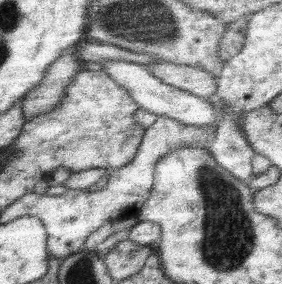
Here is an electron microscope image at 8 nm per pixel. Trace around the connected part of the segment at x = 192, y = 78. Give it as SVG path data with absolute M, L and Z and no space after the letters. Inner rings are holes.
M162 60L146 64L146 67L164 84L169 84L196 96L208 99L208 96L212 97L216 92L217 78L204 69Z

